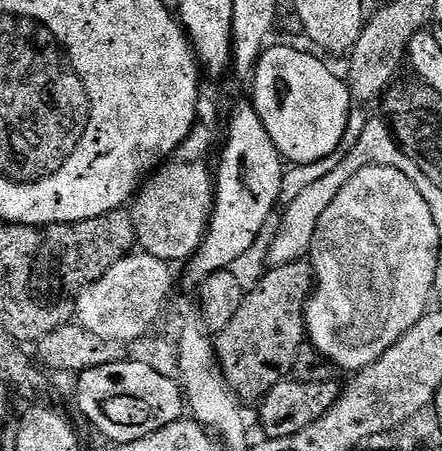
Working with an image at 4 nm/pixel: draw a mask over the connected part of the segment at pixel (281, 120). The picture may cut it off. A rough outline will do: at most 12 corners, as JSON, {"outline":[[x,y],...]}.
{"outline":[[268,47],[253,103],[292,165],[328,158],[353,117],[314,51]]}

